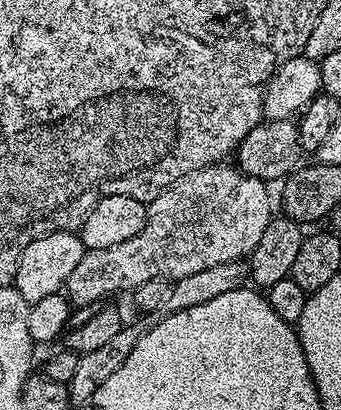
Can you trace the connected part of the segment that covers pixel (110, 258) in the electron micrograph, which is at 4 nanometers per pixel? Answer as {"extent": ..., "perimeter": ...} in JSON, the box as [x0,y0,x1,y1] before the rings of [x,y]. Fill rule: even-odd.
{"extent":[65,164,273,307],"perimeter":[[[216,164],[206,166],[200,170],[195,170],[192,174],[187,174],[184,178],[179,178],[171,186],[165,188],[165,192],[161,192],[152,202],[146,203],[147,219],[145,220],[145,228],[141,228],[141,232],[137,232],[137,236],[133,236],[133,240],[125,240],[122,244],[113,244],[113,248],[108,250],[87,250],[81,256],[81,264],[77,264],[77,268],[73,268],[73,272],[69,272],[69,280],[65,287],[65,297],[72,307],[92,304],[93,301],[103,302],[110,294],[119,294],[122,290],[134,292],[141,284],[147,283],[149,280],[174,280],[184,278],[185,276],[193,276],[193,272],[205,272],[205,268],[213,268],[217,264],[229,264],[246,259],[250,256],[254,249],[257,248],[258,240],[264,235],[265,228],[270,224],[273,211],[271,211],[271,194],[268,183],[261,181],[260,178],[254,178],[248,174],[244,174],[238,165]]]}

